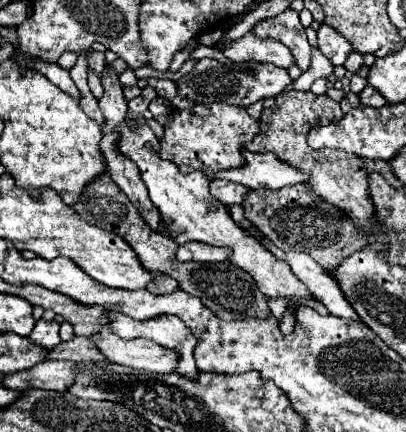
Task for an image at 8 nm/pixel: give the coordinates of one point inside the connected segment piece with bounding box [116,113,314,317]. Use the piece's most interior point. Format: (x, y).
(186, 199)

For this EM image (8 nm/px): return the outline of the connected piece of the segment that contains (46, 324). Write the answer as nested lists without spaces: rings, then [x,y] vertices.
[[[40,319],[28,339],[32,343],[36,343],[36,345],[46,347],[46,349],[54,349],[56,345],[62,343],[58,331],[60,331],[60,323],[58,321],[44,321],[44,319]]]

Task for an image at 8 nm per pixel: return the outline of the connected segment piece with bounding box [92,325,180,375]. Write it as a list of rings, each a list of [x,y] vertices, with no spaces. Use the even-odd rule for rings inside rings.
[[[108,325],[102,327],[102,333],[92,337],[96,347],[114,363],[126,365],[132,369],[144,369],[156,375],[172,375],[176,373],[178,353],[172,349],[164,349],[148,339],[120,339],[112,333]]]

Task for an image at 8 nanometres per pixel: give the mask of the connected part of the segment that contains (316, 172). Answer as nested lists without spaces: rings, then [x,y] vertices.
[[[284,91],[276,97],[274,109],[264,109],[260,123],[262,131],[254,137],[252,143],[244,145],[252,153],[266,153],[272,151],[276,157],[286,161],[288,165],[310,173],[308,185],[314,189],[316,195],[332,203],[334,207],[342,209],[356,227],[364,233],[380,233],[380,227],[372,221],[374,209],[372,201],[368,199],[368,179],[366,179],[366,165],[360,157],[336,149],[320,149],[314,151],[306,143],[306,135],[312,125],[328,125],[342,119],[342,109],[336,101],[328,95],[314,95],[312,91]]]

